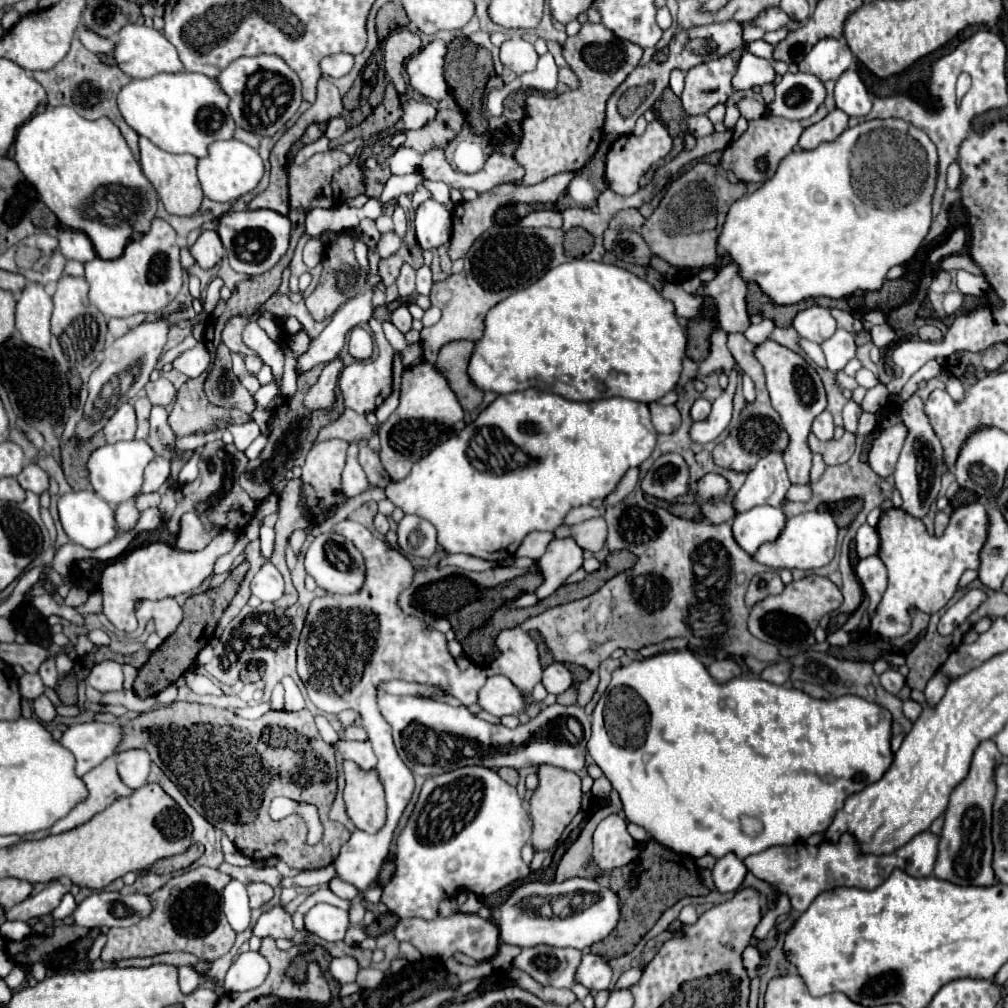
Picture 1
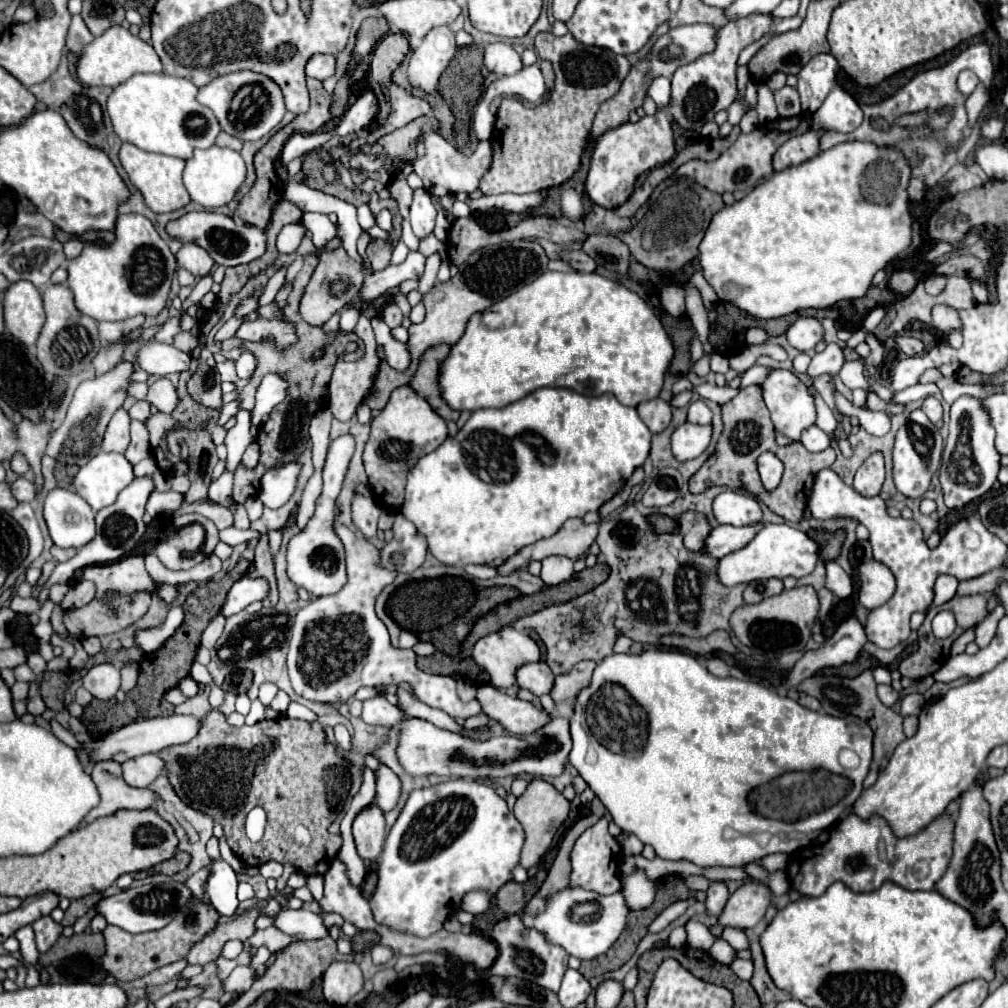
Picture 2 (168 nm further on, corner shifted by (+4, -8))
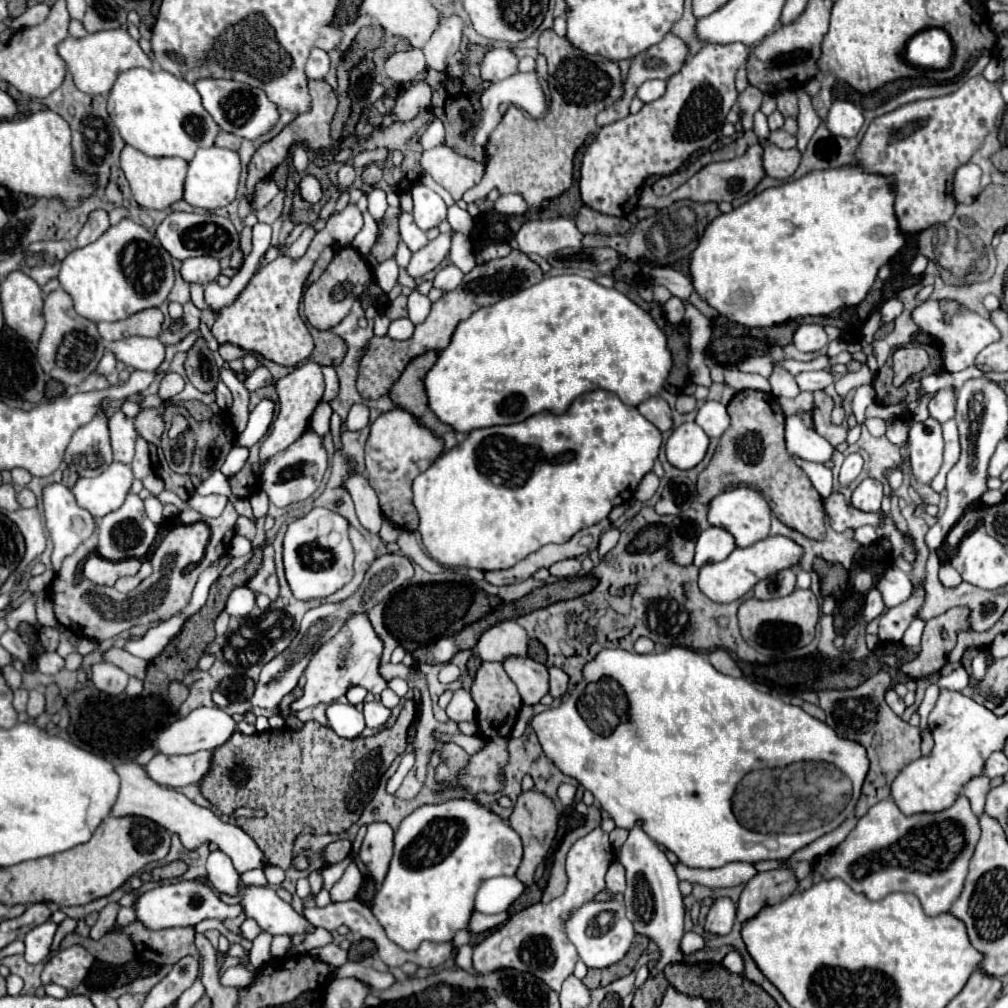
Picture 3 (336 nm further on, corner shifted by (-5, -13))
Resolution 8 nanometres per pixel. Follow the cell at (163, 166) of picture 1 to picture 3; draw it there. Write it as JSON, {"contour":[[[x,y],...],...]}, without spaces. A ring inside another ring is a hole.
{"contour":[[[126,145],[122,149],[122,155],[120,155],[120,167],[122,167],[122,171],[130,183],[132,195],[138,201],[138,205],[142,205],[146,209],[164,211],[172,203],[184,199],[184,181],[186,181],[186,169],[188,169],[188,163],[184,159],[150,157],[150,155],[144,155],[142,151]]]}

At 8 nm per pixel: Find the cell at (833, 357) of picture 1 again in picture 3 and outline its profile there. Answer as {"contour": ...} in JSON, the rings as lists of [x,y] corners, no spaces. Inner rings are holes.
{"contour":[[[822,369],[822,371],[810,371],[810,373],[800,373],[796,375],[796,383],[802,391],[822,391],[826,389],[830,383],[834,381],[834,375],[830,369]]]}

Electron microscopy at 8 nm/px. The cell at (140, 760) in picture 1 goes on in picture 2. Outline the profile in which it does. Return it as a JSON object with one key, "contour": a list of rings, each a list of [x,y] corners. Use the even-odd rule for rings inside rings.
{"contour":[[[143,754],[123,762],[125,782],[137,788],[147,788],[163,772],[165,772],[165,762],[157,754]]]}

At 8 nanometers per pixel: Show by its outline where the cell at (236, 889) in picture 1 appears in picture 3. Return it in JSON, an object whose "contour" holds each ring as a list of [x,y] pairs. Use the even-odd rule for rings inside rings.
{"contour":[[[222,851],[210,853],[206,869],[208,869],[208,879],[212,883],[212,889],[218,895],[234,897],[240,893],[240,873],[234,869],[230,857],[226,857]]]}

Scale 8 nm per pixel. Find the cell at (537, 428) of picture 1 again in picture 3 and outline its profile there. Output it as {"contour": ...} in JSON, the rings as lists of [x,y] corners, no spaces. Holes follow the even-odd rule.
{"contour":[[[610,391],[584,393],[578,399],[574,399],[574,403],[566,409],[566,413],[560,413],[560,415],[550,413],[550,411],[542,411],[542,413],[536,413],[536,415],[528,417],[526,421],[520,421],[520,423],[514,423],[514,425],[494,425],[494,427],[486,427],[486,429],[474,429],[474,433],[470,433],[466,437],[466,441],[462,441],[454,449],[442,453],[430,465],[430,469],[426,469],[424,473],[420,473],[414,479],[414,505],[416,505],[416,511],[420,515],[418,533],[422,535],[422,541],[428,549],[428,553],[432,555],[432,559],[436,559],[440,565],[474,567],[474,569],[480,569],[480,571],[508,569],[508,567],[516,565],[518,561],[522,561],[524,557],[528,557],[530,553],[538,551],[540,547],[544,547],[548,543],[566,543],[576,531],[606,519],[608,513],[616,505],[622,505],[622,503],[630,501],[634,497],[634,491],[636,491],[638,483],[642,481],[642,477],[648,471],[652,471],[652,465],[654,465],[654,461],[658,457],[658,451],[660,451],[660,445],[662,445],[660,431],[650,421],[646,421],[638,413],[636,407],[624,405]]]}

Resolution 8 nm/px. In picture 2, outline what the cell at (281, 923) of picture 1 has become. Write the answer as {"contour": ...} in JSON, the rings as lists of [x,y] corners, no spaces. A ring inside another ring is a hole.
{"contour":[[[229,940],[229,942],[225,942],[221,956],[223,958],[237,958],[241,954],[241,950],[243,950],[243,944],[239,940]]]}

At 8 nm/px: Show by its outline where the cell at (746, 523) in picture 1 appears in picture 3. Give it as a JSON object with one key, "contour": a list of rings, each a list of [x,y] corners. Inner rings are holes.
{"contour":[[[710,527],[710,529],[702,531],[698,537],[694,565],[702,567],[708,563],[724,561],[734,551],[734,547],[736,547],[734,537],[730,537],[730,533],[726,533],[726,529]]]}

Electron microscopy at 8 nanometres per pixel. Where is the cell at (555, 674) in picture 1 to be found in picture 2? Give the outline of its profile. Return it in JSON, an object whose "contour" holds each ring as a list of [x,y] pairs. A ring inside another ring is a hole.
{"contour":[[[531,662],[523,664],[515,672],[515,680],[519,688],[525,688],[533,692],[535,696],[549,694],[549,688],[553,688],[553,672],[545,662]]]}

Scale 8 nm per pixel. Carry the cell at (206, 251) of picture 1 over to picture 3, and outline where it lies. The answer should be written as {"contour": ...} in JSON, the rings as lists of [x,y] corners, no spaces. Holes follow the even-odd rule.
{"contour":[[[190,257],[190,261],[182,261],[180,273],[188,283],[206,285],[220,275],[220,263],[214,257]]]}

